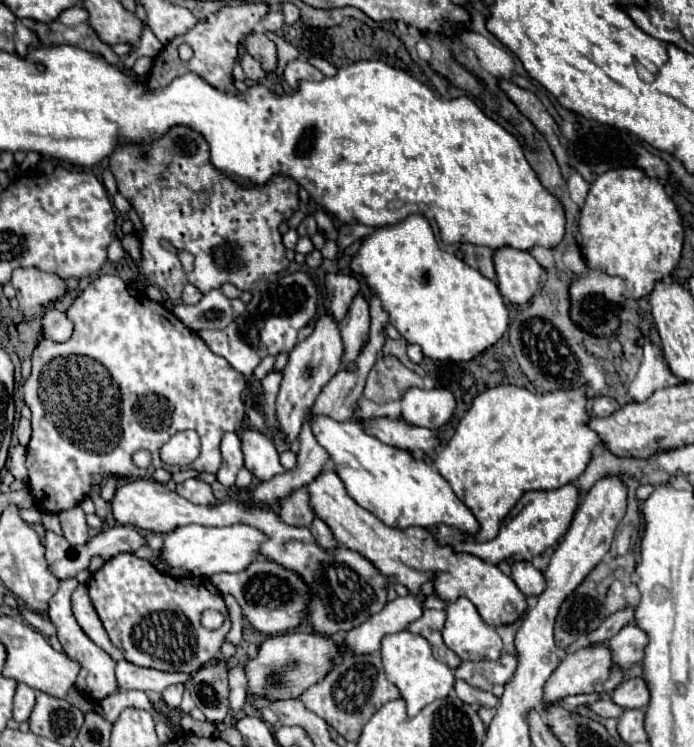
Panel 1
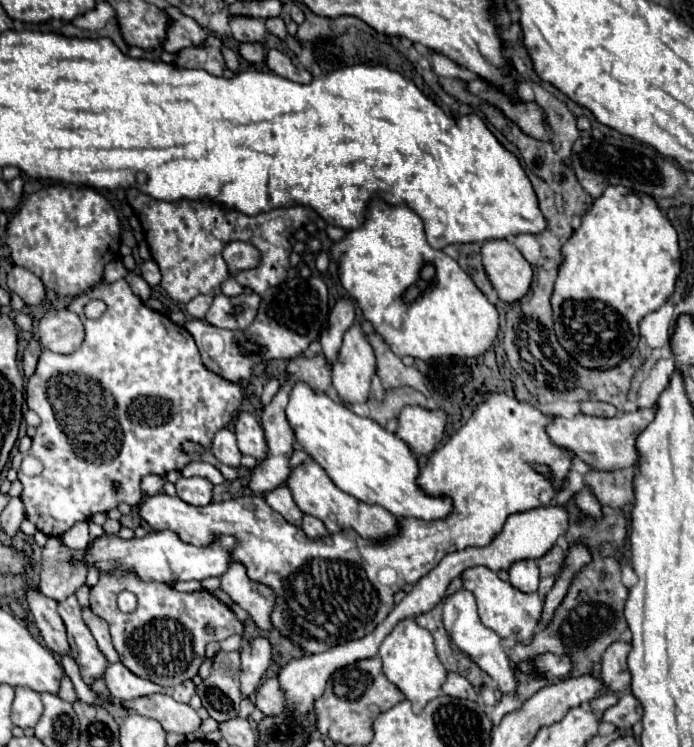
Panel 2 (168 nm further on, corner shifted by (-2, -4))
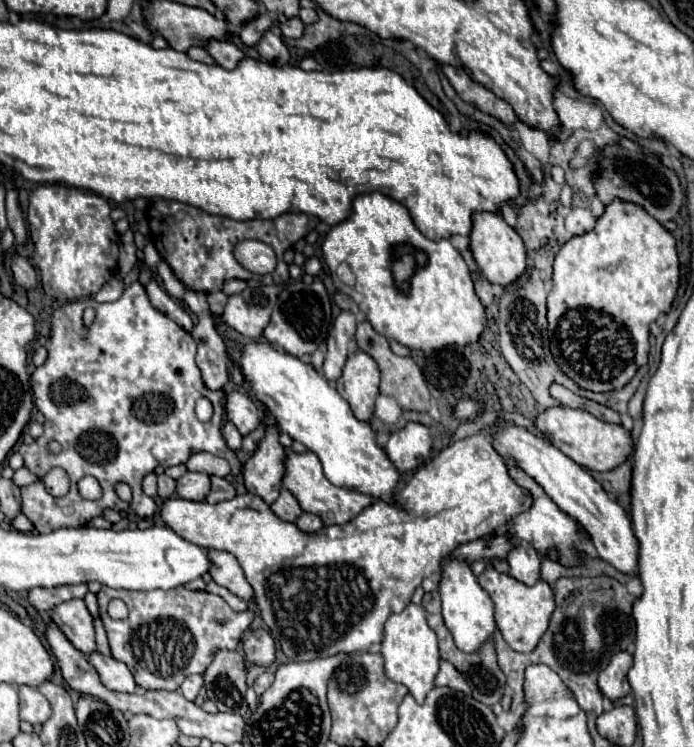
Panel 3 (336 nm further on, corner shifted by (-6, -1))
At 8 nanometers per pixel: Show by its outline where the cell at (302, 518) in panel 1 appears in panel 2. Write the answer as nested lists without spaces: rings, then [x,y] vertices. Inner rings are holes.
[[[278,486],[276,490],[272,490],[270,494],[264,496],[268,506],[276,512],[280,512],[284,516],[284,520],[288,520],[290,524],[294,526],[300,526],[302,524],[302,512],[300,508],[294,504],[292,500],[292,494],[288,490],[288,486]]]

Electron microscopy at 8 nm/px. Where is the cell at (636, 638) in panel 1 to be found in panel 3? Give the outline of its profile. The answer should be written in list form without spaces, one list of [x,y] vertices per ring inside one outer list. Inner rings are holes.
[[[618,651],[612,655],[610,663],[598,675],[598,687],[602,695],[610,701],[616,701],[630,693],[630,683],[626,679],[628,669],[632,667],[632,655],[628,651]]]

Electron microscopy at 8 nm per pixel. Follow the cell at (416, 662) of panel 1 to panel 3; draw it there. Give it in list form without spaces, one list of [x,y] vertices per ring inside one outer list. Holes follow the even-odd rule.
[[[408,603],[402,613],[388,617],[386,631],[382,639],[382,655],[384,655],[384,671],[386,675],[408,687],[410,695],[422,705],[428,691],[434,687],[434,679],[440,667],[440,651],[436,633],[426,623],[426,613],[422,605]]]

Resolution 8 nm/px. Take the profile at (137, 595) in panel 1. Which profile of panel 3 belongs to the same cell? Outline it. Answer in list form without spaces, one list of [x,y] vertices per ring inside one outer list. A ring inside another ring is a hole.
[[[102,587],[98,591],[98,605],[100,605],[100,619],[104,623],[104,629],[108,633],[108,643],[112,657],[126,663],[128,669],[132,671],[136,683],[142,689],[178,689],[180,683],[194,673],[204,673],[204,669],[212,663],[212,657],[220,649],[236,649],[242,633],[250,627],[254,615],[252,611],[242,611],[236,613],[228,607],[228,603],[212,595],[208,591],[186,591],[184,587],[178,587],[174,591],[126,591],[126,589],[112,589],[112,587]],[[112,599],[122,599],[126,607],[130,609],[128,619],[124,621],[114,621],[110,619],[106,607]]]

